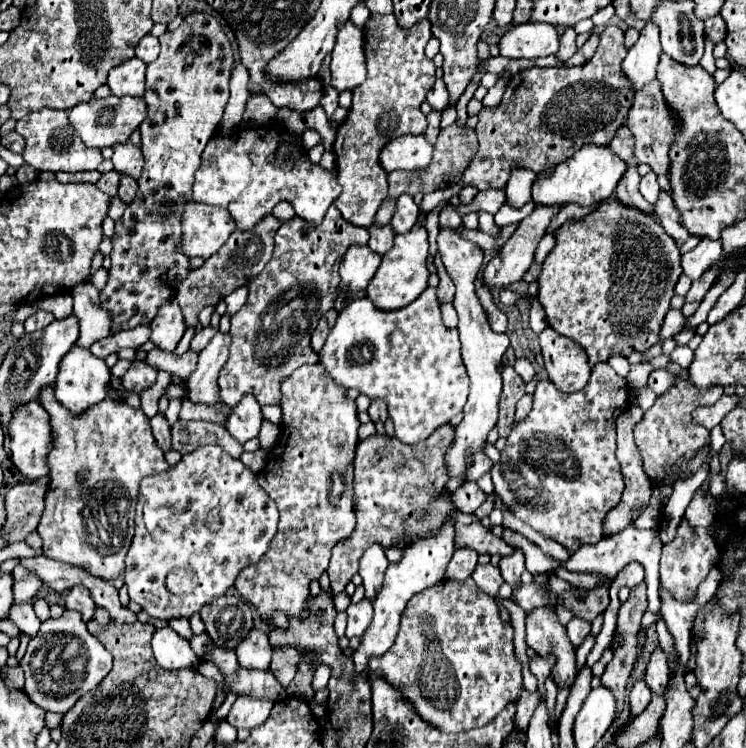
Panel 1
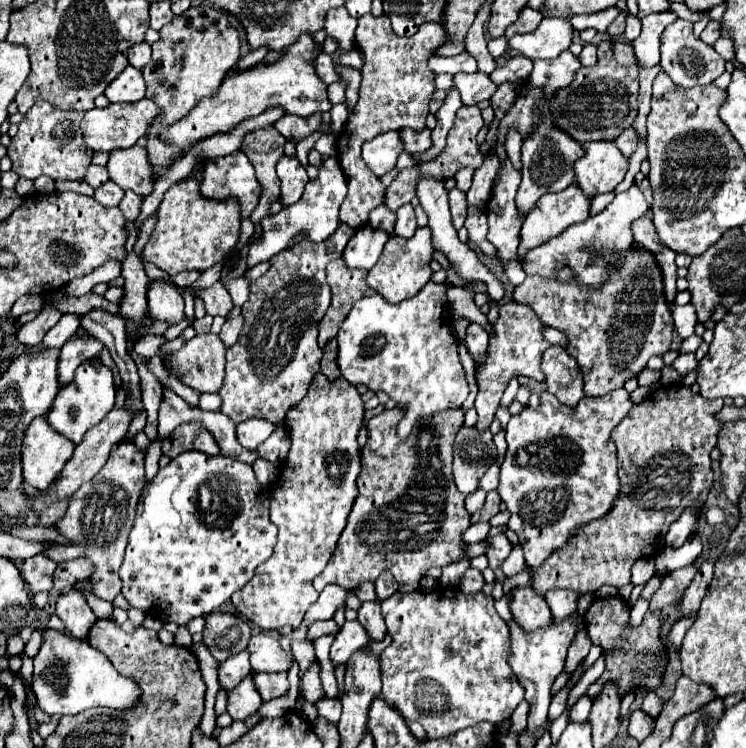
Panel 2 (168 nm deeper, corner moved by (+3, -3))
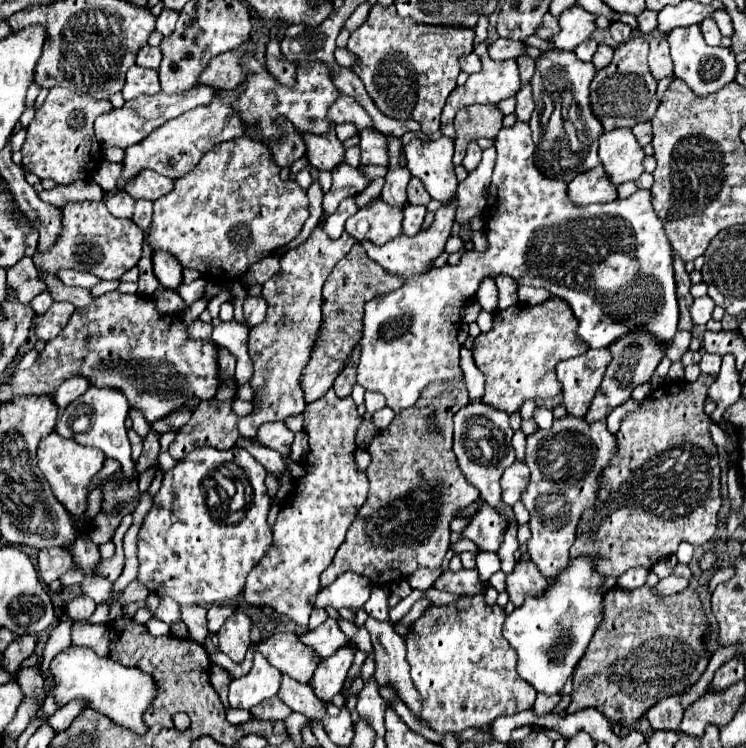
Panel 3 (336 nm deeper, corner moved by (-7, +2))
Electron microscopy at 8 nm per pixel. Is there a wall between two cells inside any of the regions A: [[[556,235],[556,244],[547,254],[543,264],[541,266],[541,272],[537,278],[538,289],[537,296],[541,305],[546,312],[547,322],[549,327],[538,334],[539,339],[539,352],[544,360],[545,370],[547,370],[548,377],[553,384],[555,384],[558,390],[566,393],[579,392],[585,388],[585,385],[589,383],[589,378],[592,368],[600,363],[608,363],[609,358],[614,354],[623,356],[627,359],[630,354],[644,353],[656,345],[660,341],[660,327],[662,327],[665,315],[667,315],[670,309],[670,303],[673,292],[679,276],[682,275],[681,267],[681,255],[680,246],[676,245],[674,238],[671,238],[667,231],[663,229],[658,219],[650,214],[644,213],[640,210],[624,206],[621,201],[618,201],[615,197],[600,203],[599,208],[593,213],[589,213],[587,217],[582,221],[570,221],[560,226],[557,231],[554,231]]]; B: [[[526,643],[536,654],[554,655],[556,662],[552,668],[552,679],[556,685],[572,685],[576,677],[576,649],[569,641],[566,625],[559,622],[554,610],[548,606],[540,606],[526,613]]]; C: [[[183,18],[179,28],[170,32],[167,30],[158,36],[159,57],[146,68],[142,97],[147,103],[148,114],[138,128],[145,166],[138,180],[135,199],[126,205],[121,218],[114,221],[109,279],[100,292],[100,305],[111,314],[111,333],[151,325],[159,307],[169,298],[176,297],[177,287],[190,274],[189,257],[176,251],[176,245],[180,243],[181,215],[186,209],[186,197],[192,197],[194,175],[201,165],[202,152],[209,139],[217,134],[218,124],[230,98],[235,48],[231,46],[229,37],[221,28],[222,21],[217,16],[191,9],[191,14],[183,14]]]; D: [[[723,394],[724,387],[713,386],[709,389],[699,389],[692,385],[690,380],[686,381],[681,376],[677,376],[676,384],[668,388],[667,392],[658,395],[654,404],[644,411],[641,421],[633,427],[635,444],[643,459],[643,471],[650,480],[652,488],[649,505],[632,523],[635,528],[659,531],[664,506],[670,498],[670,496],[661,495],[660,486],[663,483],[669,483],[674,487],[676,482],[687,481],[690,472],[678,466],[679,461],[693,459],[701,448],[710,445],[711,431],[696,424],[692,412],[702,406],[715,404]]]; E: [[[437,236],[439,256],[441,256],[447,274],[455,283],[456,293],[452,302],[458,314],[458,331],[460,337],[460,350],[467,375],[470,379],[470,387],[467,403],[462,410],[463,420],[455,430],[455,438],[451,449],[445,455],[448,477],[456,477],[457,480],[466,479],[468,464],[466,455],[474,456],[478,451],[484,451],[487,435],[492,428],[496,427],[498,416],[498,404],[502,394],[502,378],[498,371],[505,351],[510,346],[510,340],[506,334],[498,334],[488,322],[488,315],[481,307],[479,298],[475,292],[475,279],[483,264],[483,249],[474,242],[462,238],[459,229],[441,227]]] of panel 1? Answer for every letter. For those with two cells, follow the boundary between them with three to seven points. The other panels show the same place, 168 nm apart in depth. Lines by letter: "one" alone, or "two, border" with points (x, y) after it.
A: two, border (549, 327), (574, 341), (584, 351), (588, 366), (591, 369)
B: one
C: one
D: one
E: one

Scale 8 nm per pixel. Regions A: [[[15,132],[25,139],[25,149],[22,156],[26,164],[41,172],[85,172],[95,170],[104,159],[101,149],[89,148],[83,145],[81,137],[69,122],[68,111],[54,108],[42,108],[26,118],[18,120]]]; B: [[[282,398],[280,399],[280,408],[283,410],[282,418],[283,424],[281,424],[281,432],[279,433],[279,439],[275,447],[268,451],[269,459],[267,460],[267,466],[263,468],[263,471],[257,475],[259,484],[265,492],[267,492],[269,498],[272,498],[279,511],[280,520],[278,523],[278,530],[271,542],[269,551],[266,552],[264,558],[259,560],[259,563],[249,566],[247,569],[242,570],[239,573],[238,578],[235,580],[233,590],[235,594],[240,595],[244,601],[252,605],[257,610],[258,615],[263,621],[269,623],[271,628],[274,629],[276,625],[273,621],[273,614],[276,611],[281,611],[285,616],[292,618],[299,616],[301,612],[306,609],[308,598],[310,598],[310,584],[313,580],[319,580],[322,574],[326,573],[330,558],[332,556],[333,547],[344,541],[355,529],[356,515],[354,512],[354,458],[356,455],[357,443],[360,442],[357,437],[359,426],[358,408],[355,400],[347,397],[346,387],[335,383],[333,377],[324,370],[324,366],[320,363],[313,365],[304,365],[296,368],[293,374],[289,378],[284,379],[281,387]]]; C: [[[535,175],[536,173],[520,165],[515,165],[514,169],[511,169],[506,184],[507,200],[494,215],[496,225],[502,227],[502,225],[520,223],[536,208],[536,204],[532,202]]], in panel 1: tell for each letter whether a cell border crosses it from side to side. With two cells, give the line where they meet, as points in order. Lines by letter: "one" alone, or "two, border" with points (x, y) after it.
A: one
B: one
C: two, border (506, 201), (516, 206), (531, 201)

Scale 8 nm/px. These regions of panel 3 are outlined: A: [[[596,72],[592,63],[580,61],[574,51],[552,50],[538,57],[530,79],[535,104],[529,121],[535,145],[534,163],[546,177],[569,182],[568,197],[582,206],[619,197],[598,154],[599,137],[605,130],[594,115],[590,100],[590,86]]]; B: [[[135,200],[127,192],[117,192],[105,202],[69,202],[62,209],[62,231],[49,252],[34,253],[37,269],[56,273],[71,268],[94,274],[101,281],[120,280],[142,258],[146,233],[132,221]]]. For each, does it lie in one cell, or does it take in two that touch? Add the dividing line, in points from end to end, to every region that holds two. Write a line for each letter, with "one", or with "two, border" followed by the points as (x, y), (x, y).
A: two, border (600, 164), (587, 171), (578, 173), (569, 183)
B: two, border (105, 202), (105, 208), (112, 215), (131, 219)

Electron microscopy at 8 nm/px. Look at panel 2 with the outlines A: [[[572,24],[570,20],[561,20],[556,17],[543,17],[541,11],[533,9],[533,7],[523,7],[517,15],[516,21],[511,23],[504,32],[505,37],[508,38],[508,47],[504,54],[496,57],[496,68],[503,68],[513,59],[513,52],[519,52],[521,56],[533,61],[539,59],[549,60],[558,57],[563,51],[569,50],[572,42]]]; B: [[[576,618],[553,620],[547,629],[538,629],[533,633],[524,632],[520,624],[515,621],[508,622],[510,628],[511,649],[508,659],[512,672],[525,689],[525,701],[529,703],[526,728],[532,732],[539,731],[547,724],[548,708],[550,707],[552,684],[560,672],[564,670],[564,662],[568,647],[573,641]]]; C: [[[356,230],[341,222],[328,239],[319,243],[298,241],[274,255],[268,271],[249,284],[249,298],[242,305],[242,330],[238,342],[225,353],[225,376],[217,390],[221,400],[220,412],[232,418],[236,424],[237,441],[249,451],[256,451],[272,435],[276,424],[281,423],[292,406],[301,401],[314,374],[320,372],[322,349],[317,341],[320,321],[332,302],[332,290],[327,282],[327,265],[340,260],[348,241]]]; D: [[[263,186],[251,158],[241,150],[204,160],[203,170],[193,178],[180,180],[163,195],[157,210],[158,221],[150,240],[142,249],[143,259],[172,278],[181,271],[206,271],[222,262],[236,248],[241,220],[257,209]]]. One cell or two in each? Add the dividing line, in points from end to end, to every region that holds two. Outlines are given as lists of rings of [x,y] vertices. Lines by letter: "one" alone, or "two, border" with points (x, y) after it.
A: two, border (543, 17), (534, 29), (529, 32), (518, 32), (508, 38)
B: one
C: two, border (236, 424), (249, 416), (256, 415), (263, 416), (275, 425)
D: two, border (202, 171), (197, 182), (199, 193), (206, 199), (230, 199), (239, 209), (241, 219)

